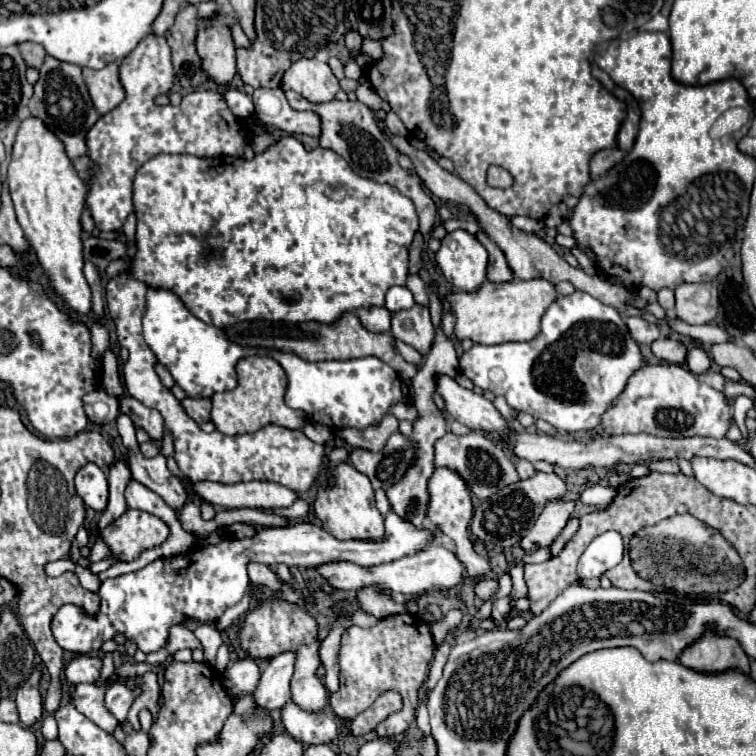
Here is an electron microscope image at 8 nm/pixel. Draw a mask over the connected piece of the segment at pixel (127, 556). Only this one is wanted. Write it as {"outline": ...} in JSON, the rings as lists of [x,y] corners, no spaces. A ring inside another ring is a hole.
{"outline":[[[130,508],[104,530],[96,530],[96,538],[104,540],[114,560],[130,562],[144,550],[160,546],[168,538],[168,526],[148,512]]]}

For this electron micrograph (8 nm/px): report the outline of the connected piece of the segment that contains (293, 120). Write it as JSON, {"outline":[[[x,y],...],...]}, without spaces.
{"outline":[[[282,88],[254,90],[254,118],[288,134],[320,136],[320,120],[312,112],[292,110]]]}

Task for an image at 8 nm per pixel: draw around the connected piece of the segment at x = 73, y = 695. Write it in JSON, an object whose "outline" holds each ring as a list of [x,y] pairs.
{"outline":[[[108,678],[100,686],[96,686],[96,684],[78,684],[78,686],[74,686],[74,690],[68,692],[68,696],[74,702],[74,706],[76,706],[78,712],[82,712],[88,720],[92,720],[104,732],[108,732],[108,734],[114,736],[114,730],[118,726],[118,720],[112,718],[112,714],[108,714],[108,710],[104,710],[104,702],[102,702],[106,684],[110,680],[112,678]]]}

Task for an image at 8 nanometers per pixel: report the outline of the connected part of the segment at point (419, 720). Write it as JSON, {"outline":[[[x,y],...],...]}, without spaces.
{"outline":[[[420,703],[416,710],[416,728],[422,738],[428,738],[430,734],[430,724],[428,724],[428,710],[424,703]]]}

